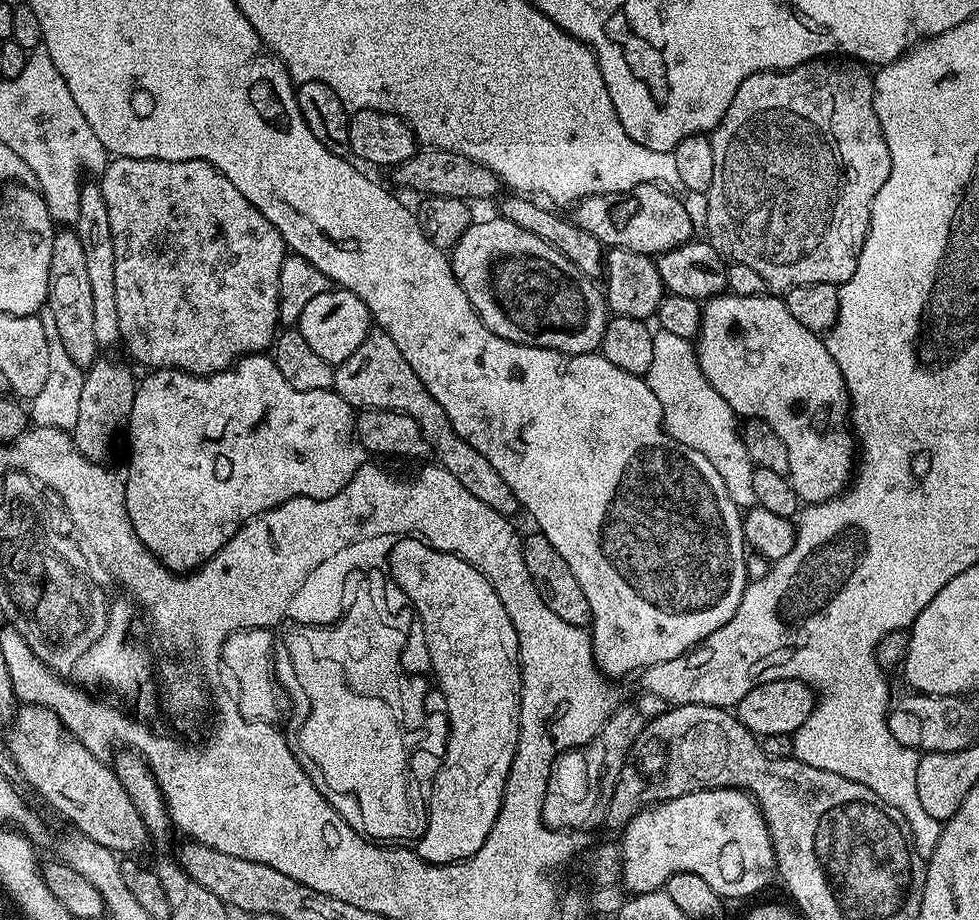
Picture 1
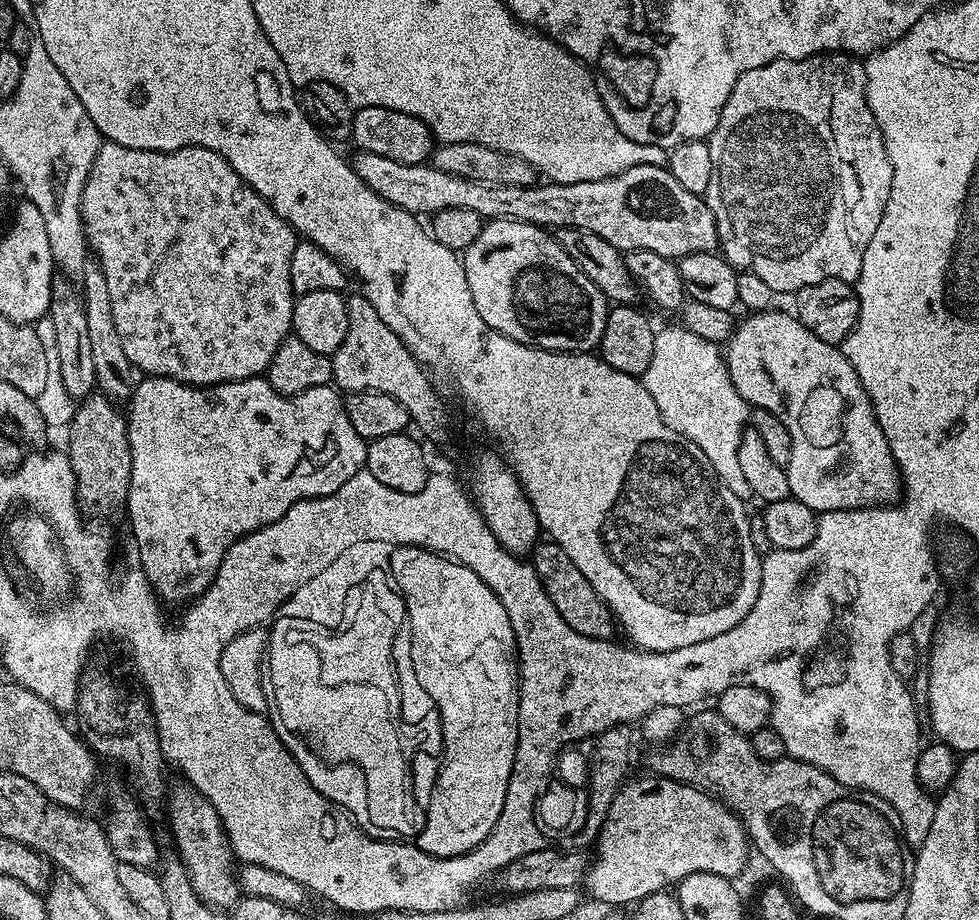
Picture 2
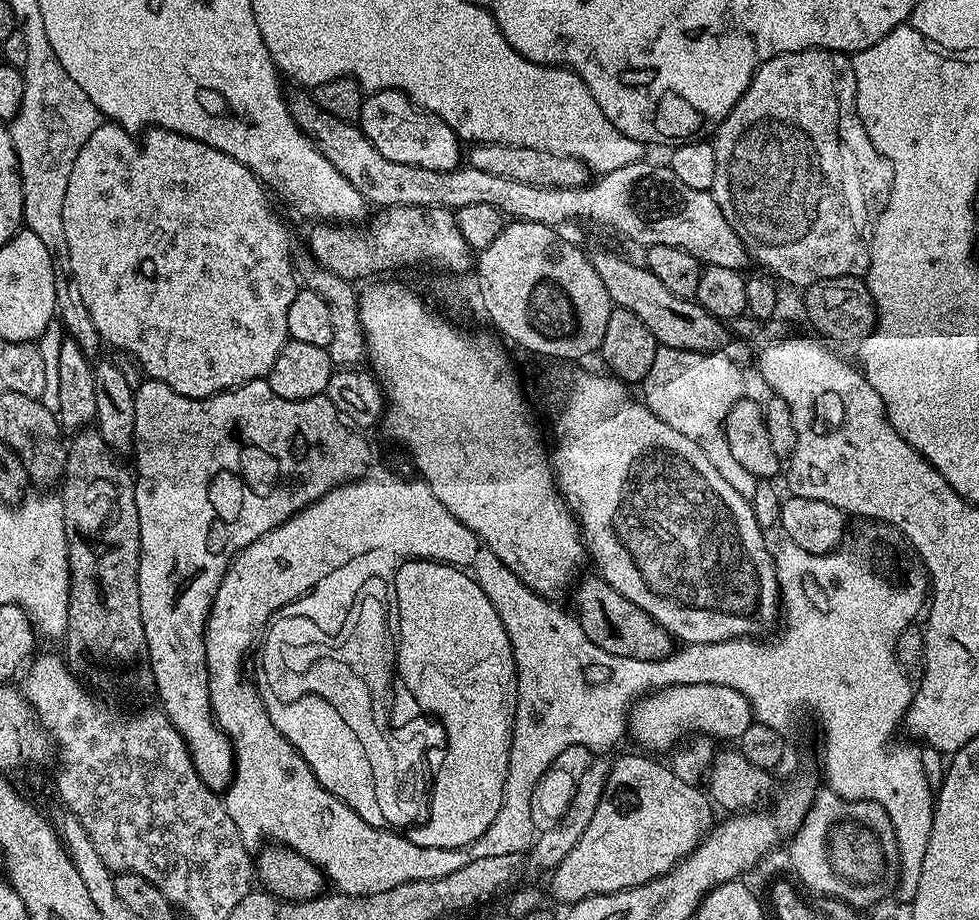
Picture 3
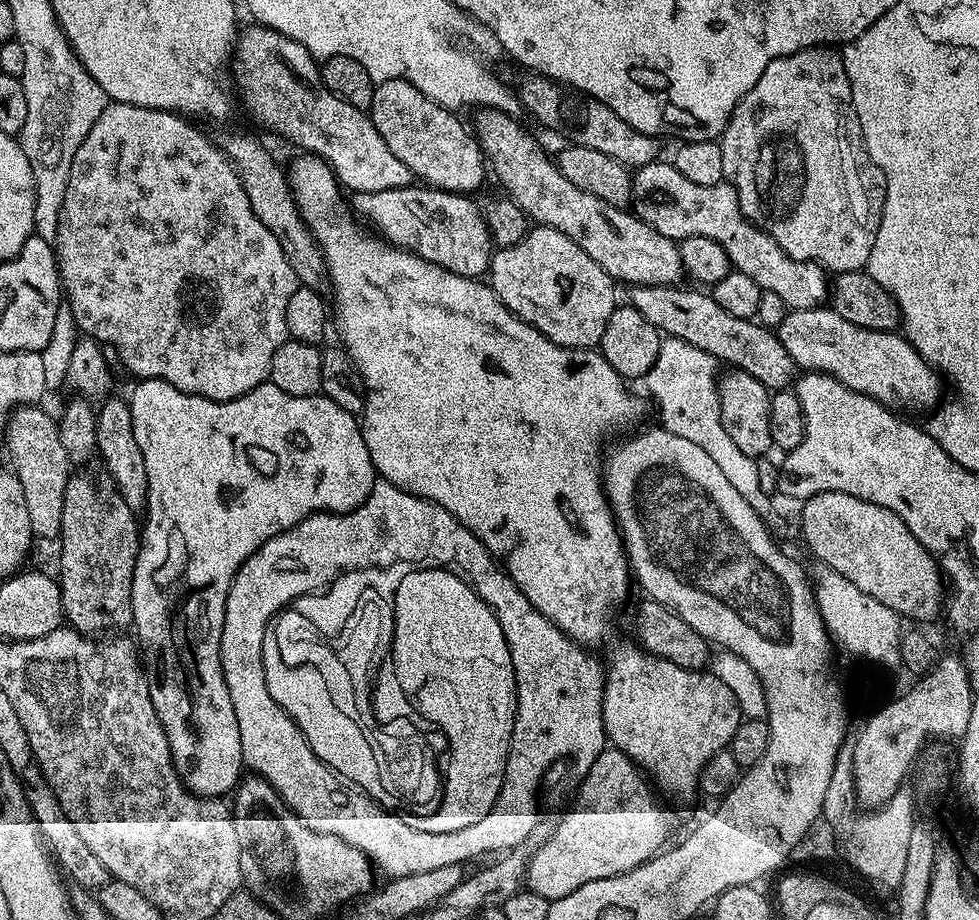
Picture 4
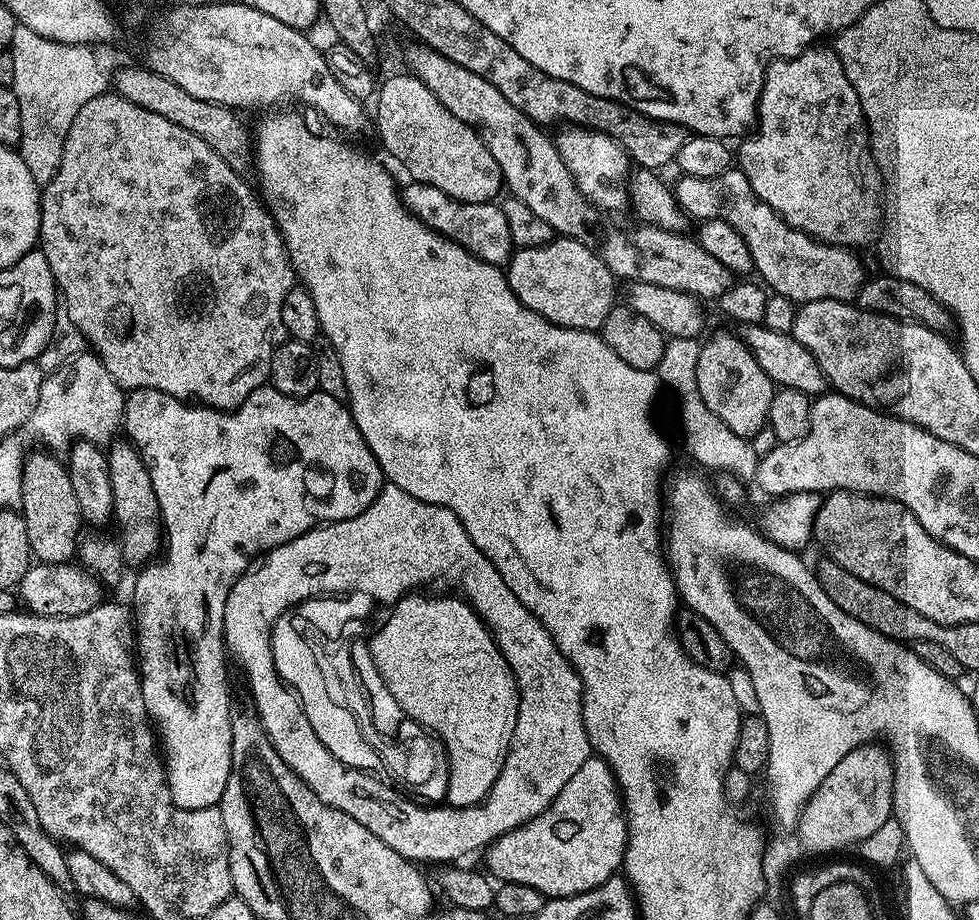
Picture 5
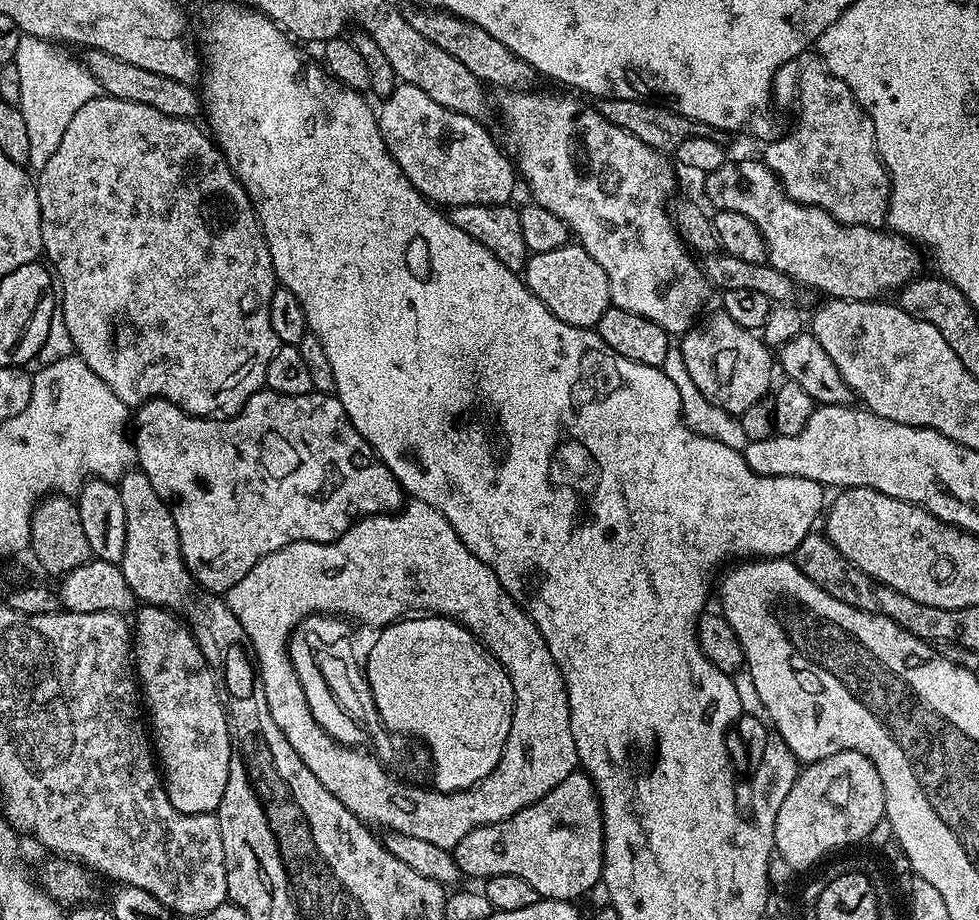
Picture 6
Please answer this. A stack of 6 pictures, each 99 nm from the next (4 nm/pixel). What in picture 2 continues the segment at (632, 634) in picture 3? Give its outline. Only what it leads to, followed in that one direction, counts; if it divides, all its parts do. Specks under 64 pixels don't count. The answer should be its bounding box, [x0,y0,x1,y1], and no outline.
[530,543,614,640]

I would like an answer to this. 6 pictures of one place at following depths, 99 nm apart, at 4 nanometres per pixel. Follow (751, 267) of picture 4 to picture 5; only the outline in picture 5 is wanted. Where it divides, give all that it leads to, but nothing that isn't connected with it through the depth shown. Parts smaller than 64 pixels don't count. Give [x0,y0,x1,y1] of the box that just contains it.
[674,167,866,302]

